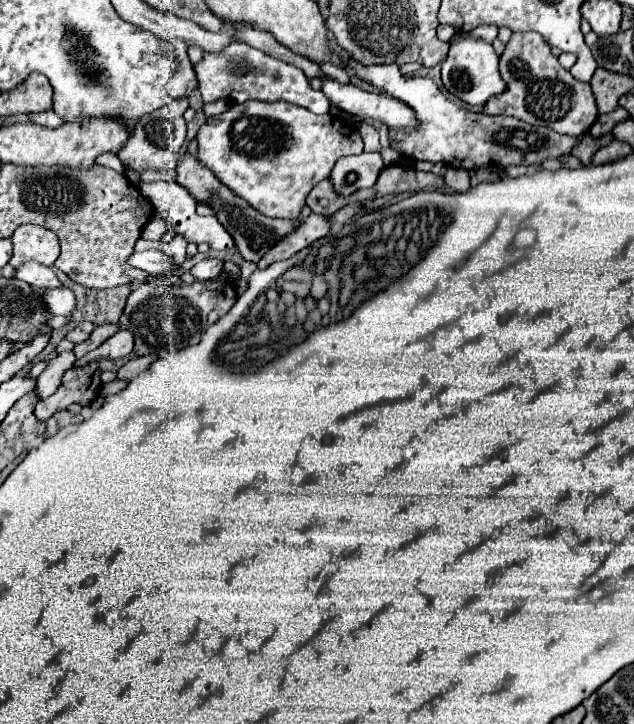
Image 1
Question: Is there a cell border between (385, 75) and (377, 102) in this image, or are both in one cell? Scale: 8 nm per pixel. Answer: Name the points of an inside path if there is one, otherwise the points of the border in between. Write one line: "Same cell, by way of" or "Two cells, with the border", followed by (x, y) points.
Two cells, with the border (382, 91), (405, 102), (417, 114), (417, 119), (419, 120), (419, 129), (417, 131), (394, 134)

